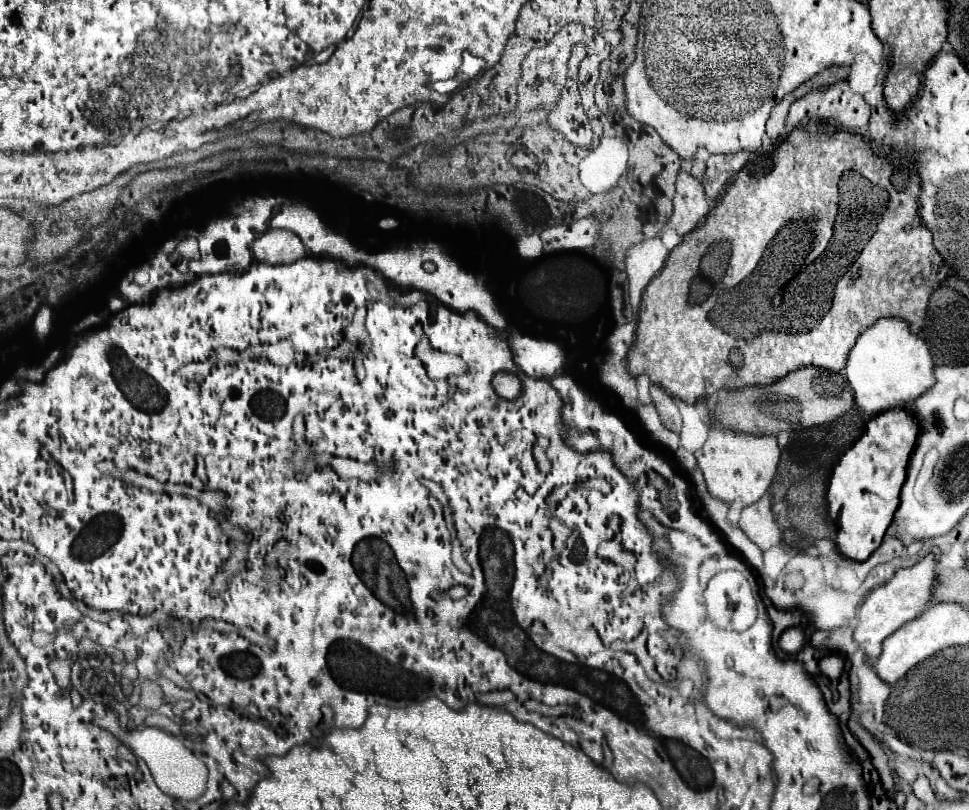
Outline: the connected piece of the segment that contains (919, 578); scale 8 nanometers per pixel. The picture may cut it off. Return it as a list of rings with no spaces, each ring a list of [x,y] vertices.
[[[926,555],[916,565],[908,567],[908,569],[898,569],[896,575],[888,583],[884,583],[868,593],[868,597],[864,599],[864,603],[860,607],[858,625],[854,627],[854,635],[852,635],[868,659],[876,659],[882,651],[882,641],[886,637],[890,637],[904,623],[916,619],[930,605],[932,581],[936,577],[934,567],[936,567],[934,555]]]

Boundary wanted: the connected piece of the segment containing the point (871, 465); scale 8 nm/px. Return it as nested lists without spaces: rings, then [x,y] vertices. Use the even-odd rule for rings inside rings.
[[[890,409],[868,421],[864,435],[840,455],[828,479],[828,513],[836,525],[836,551],[852,561],[864,561],[880,545],[906,481],[906,465],[920,433],[918,421],[906,409]]]

